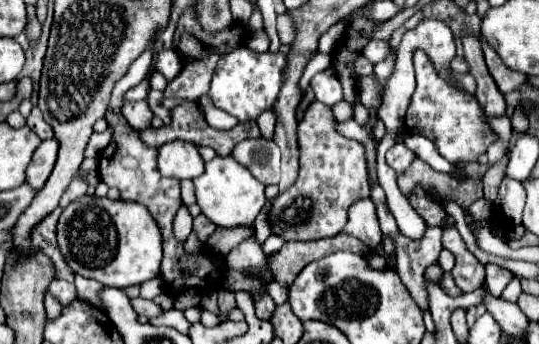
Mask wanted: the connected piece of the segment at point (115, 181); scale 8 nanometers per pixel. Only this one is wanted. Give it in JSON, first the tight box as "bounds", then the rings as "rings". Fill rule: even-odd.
{"bounds":[99,47,219,293],"rings":[[[153,47],[147,49],[139,59],[135,59],[127,71],[127,75],[115,83],[113,87],[113,93],[111,93],[111,105],[105,113],[105,119],[113,131],[113,137],[109,141],[109,145],[101,151],[99,155],[99,177],[103,183],[107,183],[109,187],[115,187],[119,189],[121,193],[121,199],[123,201],[137,201],[141,205],[145,205],[149,209],[149,213],[153,215],[153,219],[157,221],[159,225],[159,231],[161,231],[161,237],[163,237],[163,263],[161,263],[161,275],[163,279],[169,283],[169,287],[175,291],[175,293],[181,293],[189,287],[195,287],[199,291],[205,291],[209,285],[213,285],[217,279],[219,279],[219,271],[217,267],[213,265],[213,257],[209,259],[209,253],[207,251],[201,251],[197,255],[189,255],[181,243],[175,241],[175,235],[173,235],[173,220],[179,207],[182,205],[180,196],[180,180],[178,179],[165,179],[161,177],[161,173],[157,171],[157,147],[149,147],[141,141],[139,137],[139,131],[133,129],[131,125],[127,125],[127,121],[123,119],[121,115],[121,101],[123,101],[123,95],[129,87],[137,85],[149,71],[151,67],[151,59],[153,59]],[[173,265],[189,265],[193,267],[193,273],[187,277],[183,275],[181,279],[181,285],[173,285],[171,283],[171,271],[173,271]]]}

